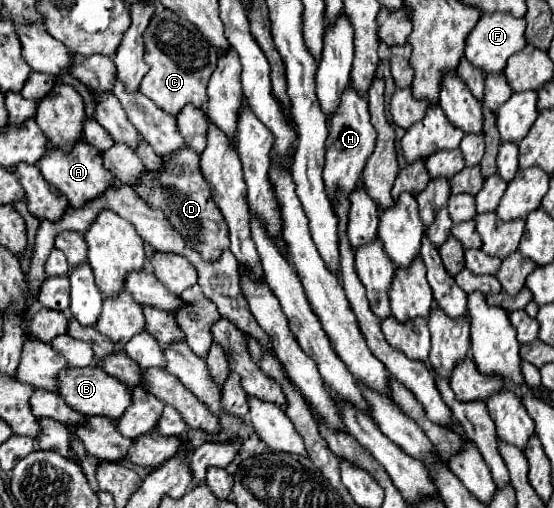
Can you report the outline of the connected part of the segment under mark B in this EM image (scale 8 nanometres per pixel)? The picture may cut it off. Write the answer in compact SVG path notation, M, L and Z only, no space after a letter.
M98 367L62 369L58 373L58 393L72 409L88 417L104 415L110 419L118 419L130 405L130 389L122 381L116 381L116 377L108 377L108 373L104 373Z

